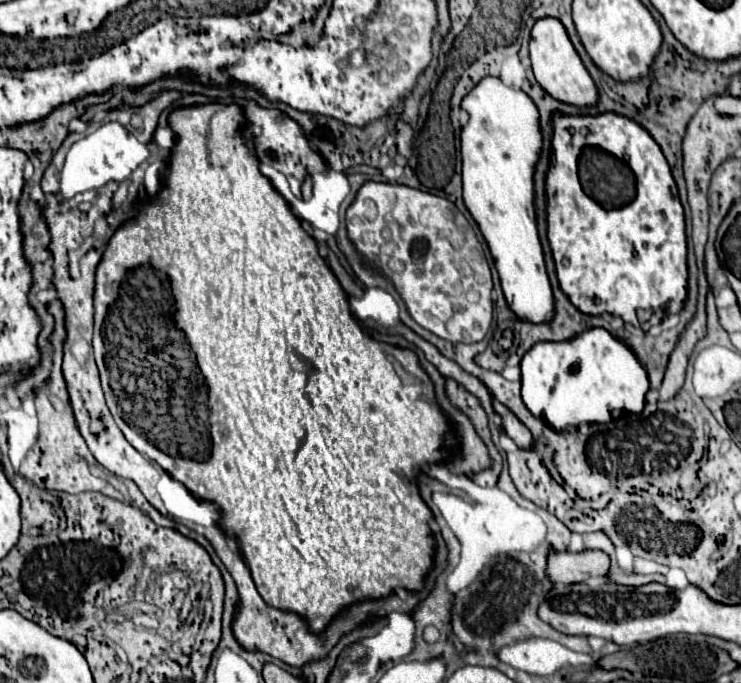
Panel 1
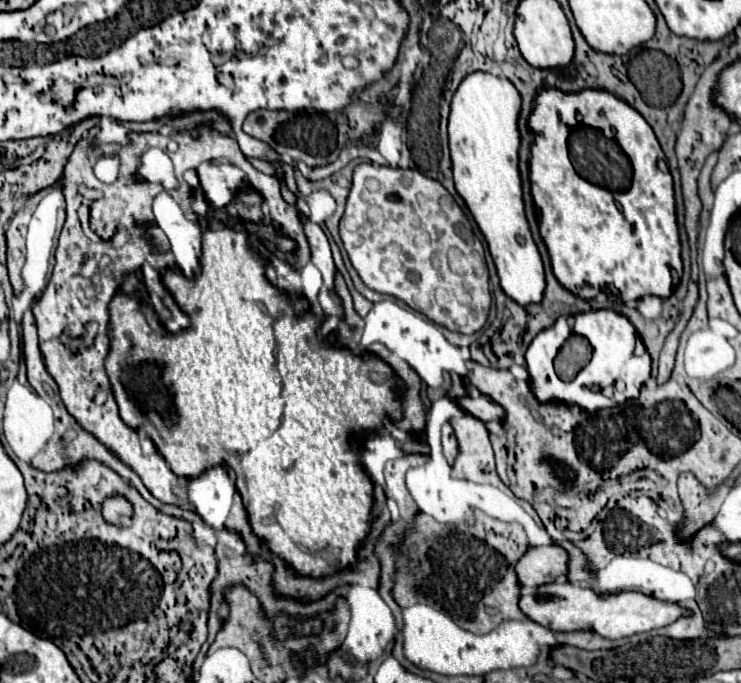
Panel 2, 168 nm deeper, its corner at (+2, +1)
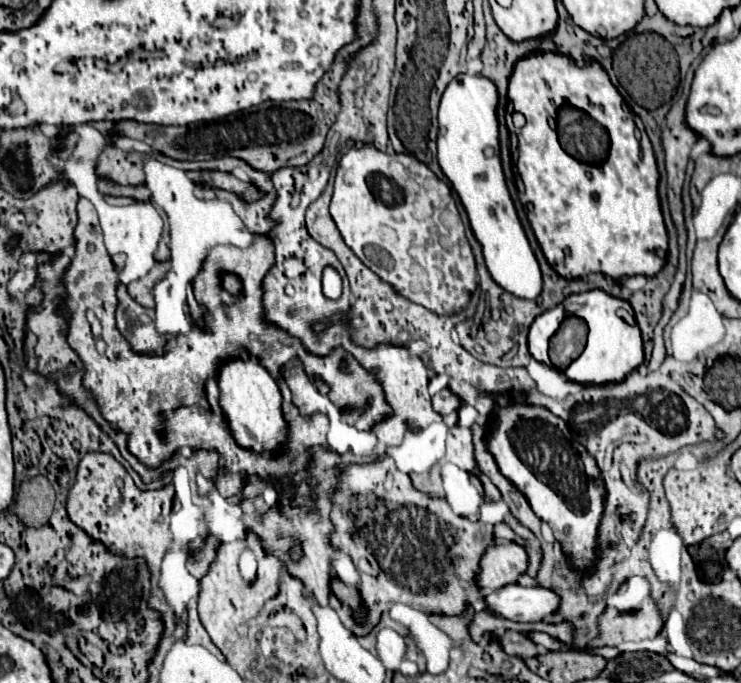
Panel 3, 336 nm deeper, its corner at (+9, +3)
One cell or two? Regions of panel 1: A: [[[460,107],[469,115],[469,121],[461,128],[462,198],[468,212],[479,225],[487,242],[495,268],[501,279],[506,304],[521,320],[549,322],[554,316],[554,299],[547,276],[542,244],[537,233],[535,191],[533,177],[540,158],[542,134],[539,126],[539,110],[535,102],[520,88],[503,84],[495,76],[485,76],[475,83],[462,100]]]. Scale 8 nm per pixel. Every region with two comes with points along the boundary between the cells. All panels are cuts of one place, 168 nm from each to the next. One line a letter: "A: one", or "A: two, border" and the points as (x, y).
A: one

